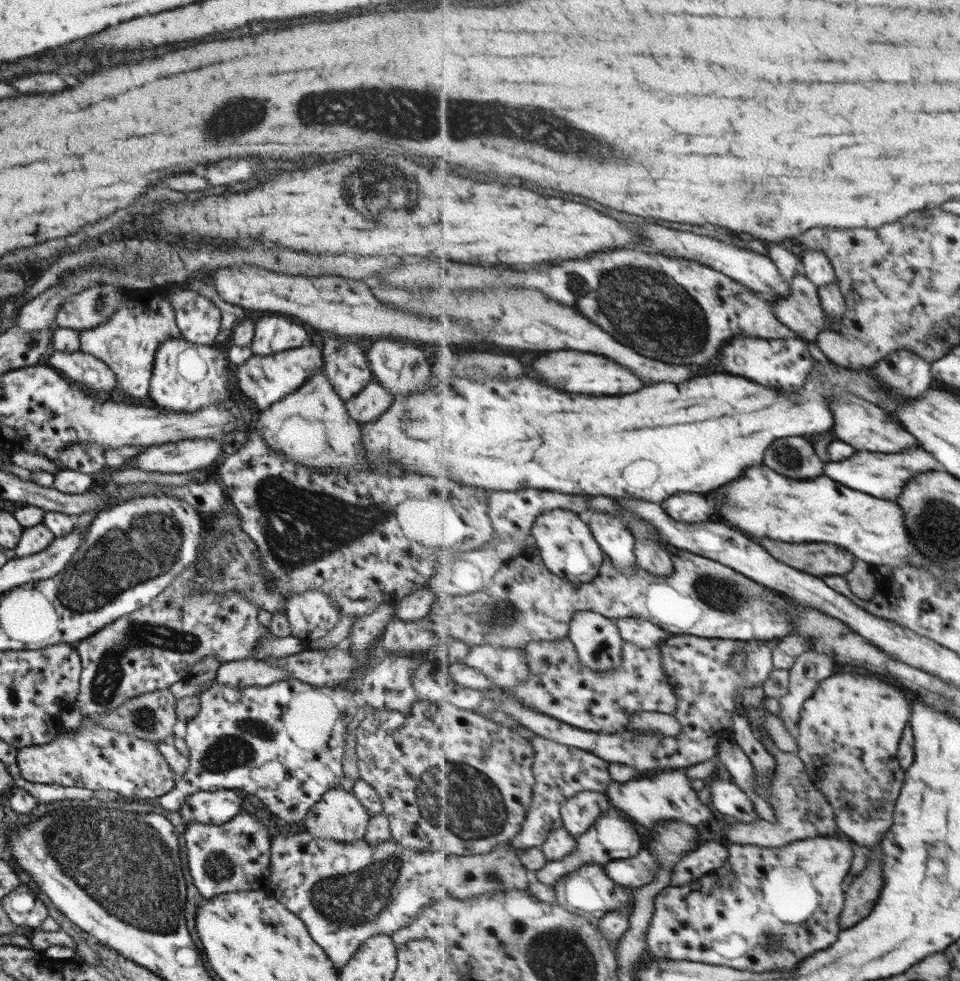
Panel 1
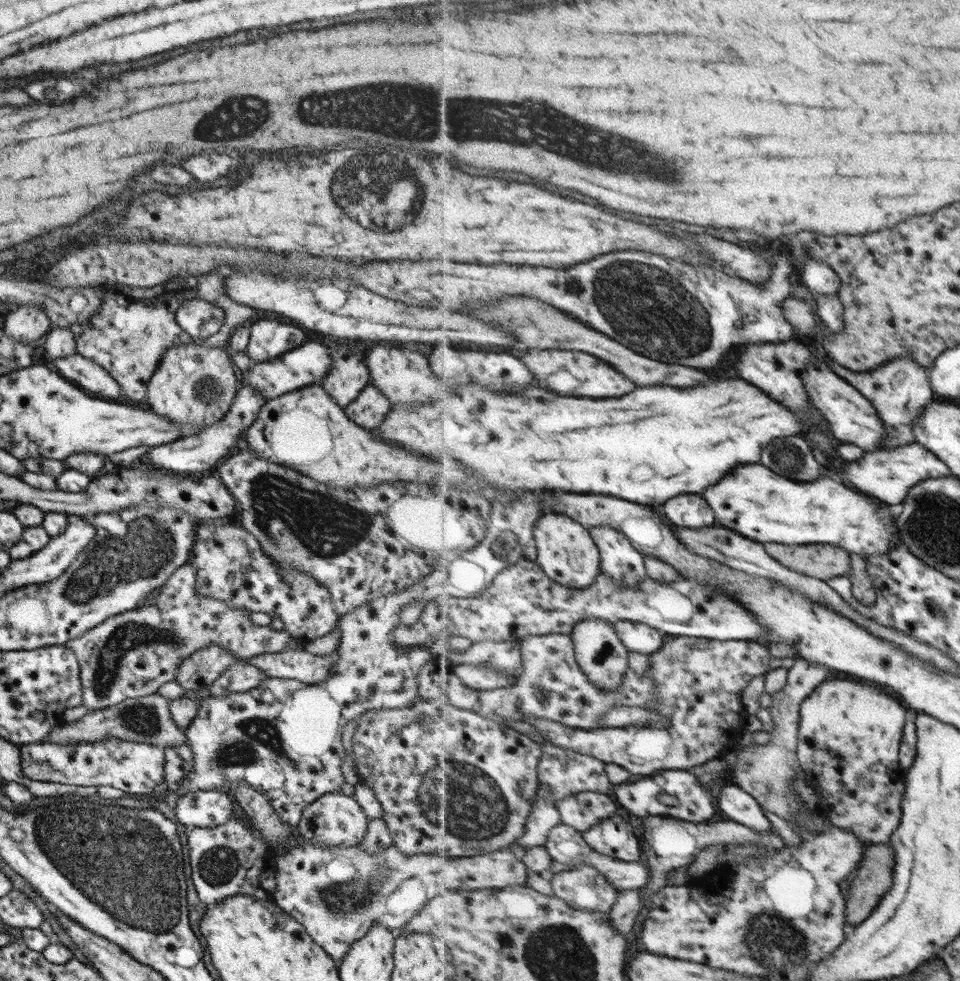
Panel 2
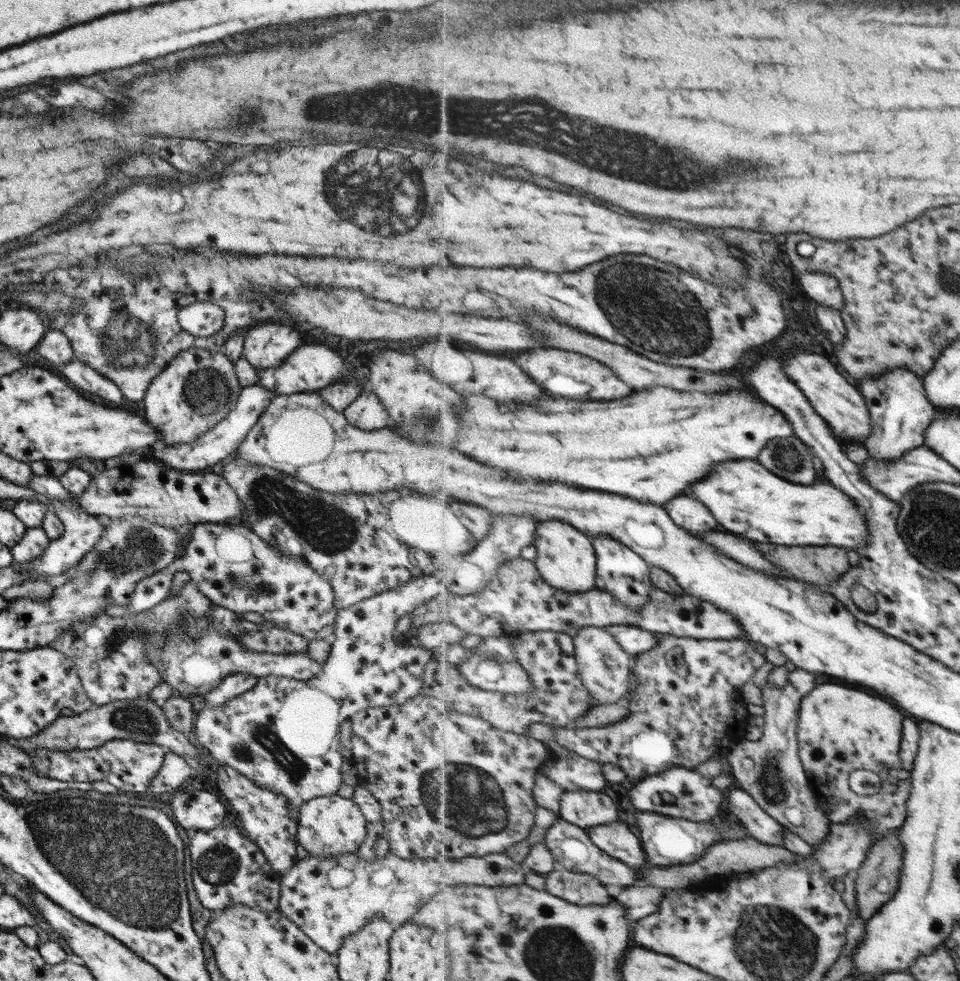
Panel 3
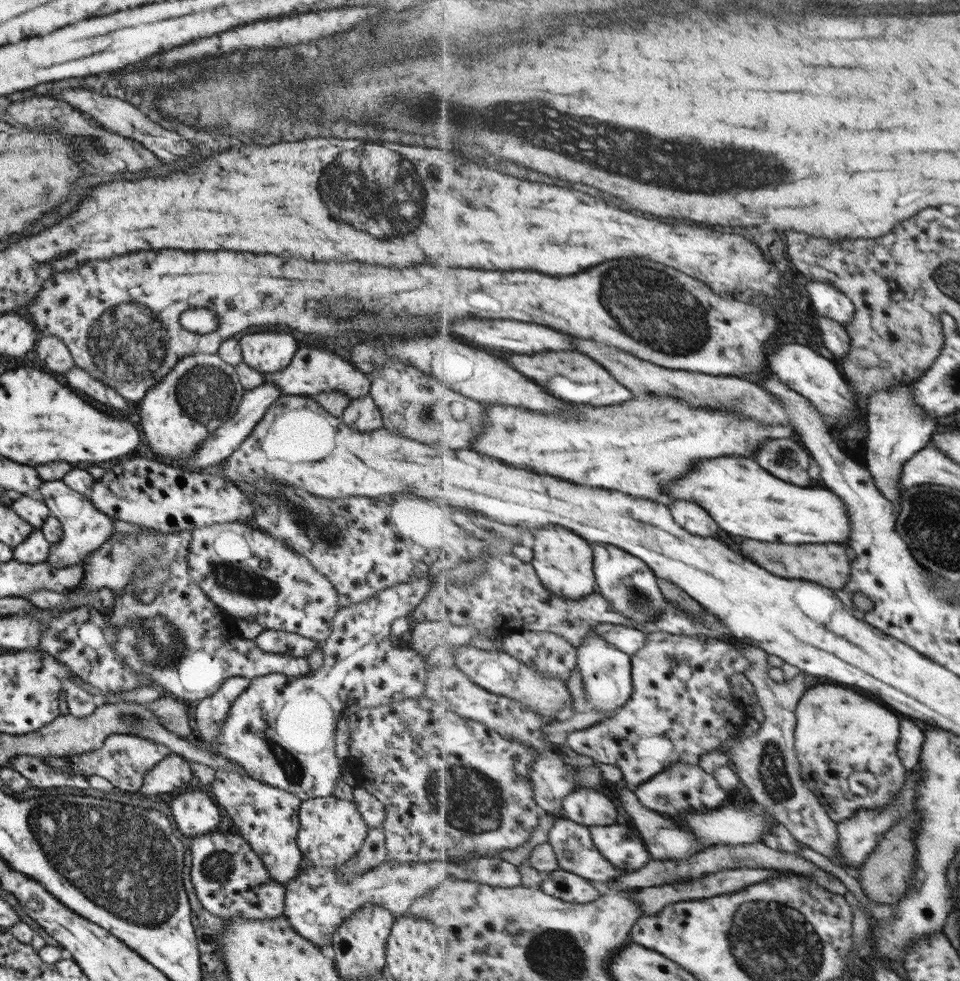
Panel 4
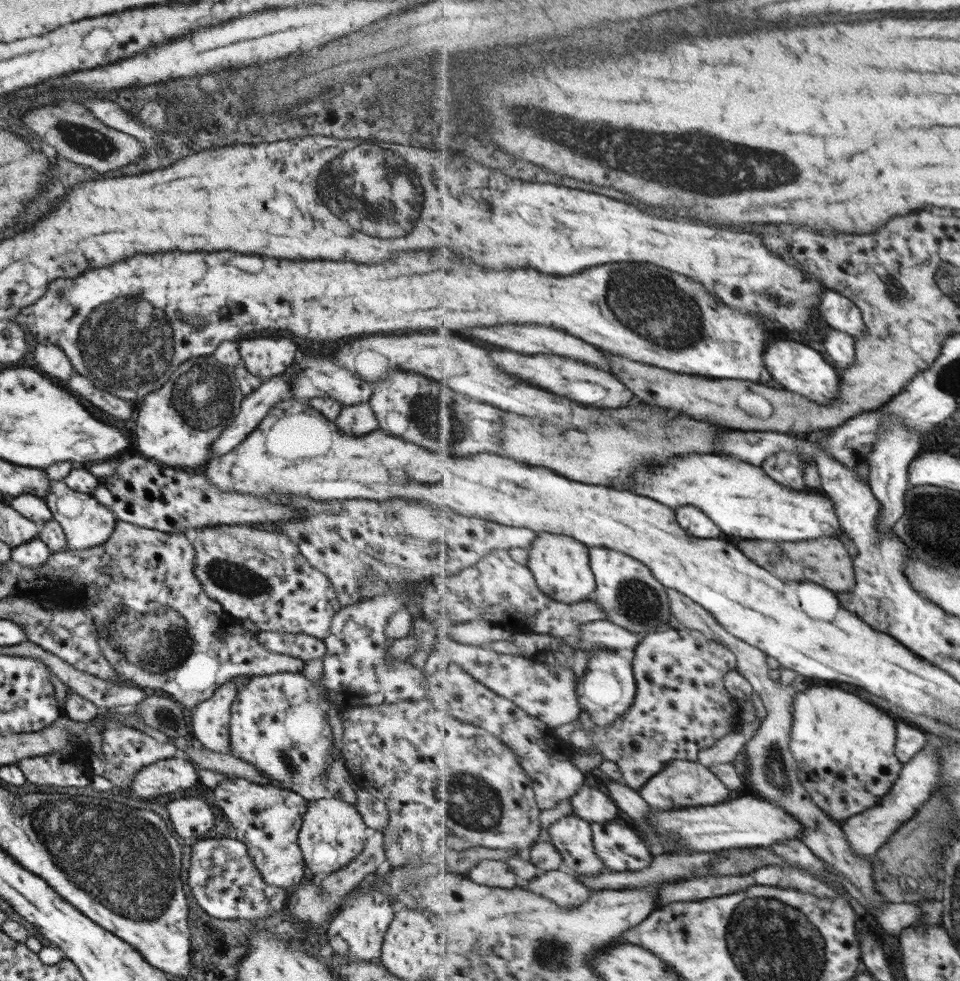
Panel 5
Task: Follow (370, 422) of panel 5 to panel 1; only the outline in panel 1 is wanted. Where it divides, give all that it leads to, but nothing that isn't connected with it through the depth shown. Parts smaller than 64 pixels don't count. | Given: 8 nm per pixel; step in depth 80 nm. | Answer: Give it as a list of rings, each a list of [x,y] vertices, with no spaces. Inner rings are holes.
[[[371,381],[349,401],[344,401],[344,408],[355,423],[363,425],[384,414],[392,398],[387,389]]]

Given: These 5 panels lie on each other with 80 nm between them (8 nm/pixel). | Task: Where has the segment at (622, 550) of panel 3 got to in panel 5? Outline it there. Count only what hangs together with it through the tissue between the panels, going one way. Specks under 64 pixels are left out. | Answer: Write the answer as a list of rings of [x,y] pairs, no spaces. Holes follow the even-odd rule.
[[[590,547],[590,563],[598,583],[592,598],[602,603],[609,622],[643,636],[658,632],[664,626],[680,627],[672,613],[666,586],[655,578],[649,566],[623,551],[605,547]]]

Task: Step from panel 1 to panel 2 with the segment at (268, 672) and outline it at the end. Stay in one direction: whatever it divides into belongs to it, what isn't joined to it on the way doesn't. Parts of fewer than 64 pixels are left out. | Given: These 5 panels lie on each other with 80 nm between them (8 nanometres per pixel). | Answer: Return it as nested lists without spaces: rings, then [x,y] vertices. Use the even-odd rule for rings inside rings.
[[[243,660],[232,663],[223,670],[209,686],[210,696],[227,696],[228,694],[241,693],[255,688],[262,680],[267,678],[266,674],[245,663]]]

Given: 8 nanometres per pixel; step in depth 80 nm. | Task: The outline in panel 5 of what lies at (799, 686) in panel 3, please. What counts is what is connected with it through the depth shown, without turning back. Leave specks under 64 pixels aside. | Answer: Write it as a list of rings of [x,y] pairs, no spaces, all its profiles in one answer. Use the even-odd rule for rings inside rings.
[[[667,588],[671,599],[672,613],[682,626],[698,630],[723,643],[738,655],[739,668],[737,672],[743,675],[758,692],[766,710],[767,715],[762,720],[760,727],[755,731],[752,738],[745,744],[745,762],[749,769],[743,773],[748,776],[753,794],[763,797],[769,802],[784,806],[788,813],[797,817],[804,824],[803,842],[811,848],[819,859],[835,867],[845,879],[853,882],[853,885],[861,891],[865,899],[871,901],[873,907],[885,905],[885,896],[875,888],[873,878],[873,857],[859,854],[850,843],[846,832],[842,829],[840,822],[833,819],[825,812],[809,794],[809,791],[799,780],[799,765],[790,749],[791,731],[793,726],[793,703],[801,688],[779,685],[778,681],[769,678],[768,654],[760,648],[745,642],[742,638],[731,634],[706,608],[695,602],[692,598],[685,596],[682,592]]]

